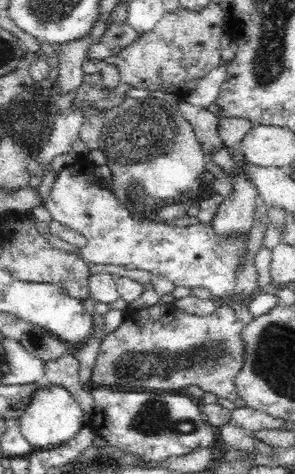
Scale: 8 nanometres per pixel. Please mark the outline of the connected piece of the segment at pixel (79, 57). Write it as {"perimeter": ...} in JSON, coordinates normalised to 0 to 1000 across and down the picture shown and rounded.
{"perimeter":[[[305,74],[220,89],[197,97],[200,120],[200,169],[203,198],[237,190],[258,190],[281,171],[288,154],[278,150],[278,131],[292,124],[292,105],[312,93]]]}

